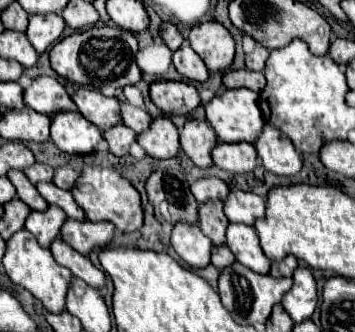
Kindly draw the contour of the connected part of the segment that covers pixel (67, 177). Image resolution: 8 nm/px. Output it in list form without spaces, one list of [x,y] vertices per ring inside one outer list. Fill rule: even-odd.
[[[59,167],[59,169],[55,169],[55,179],[53,179],[53,183],[55,183],[57,187],[61,187],[61,189],[71,191],[71,189],[75,187],[77,177],[79,177],[79,173],[75,173],[71,167]]]

